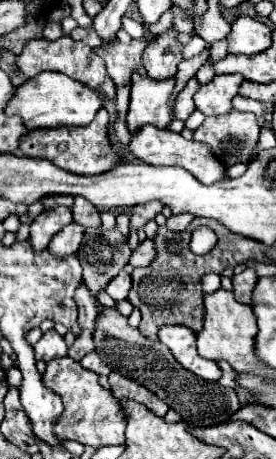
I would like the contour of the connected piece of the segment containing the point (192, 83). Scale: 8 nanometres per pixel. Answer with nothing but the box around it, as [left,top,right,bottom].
[174,76,200,120]

